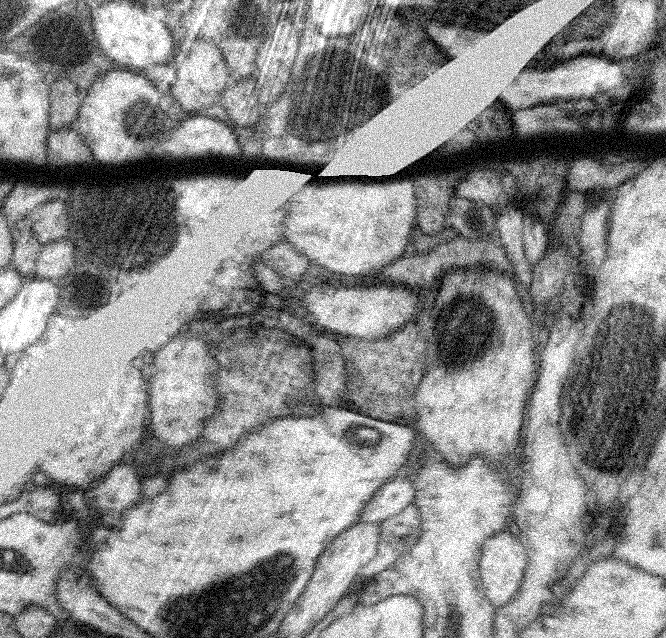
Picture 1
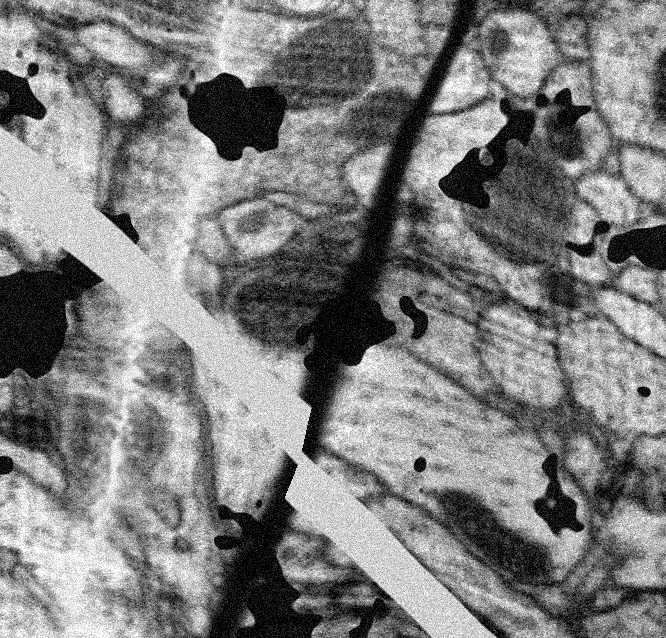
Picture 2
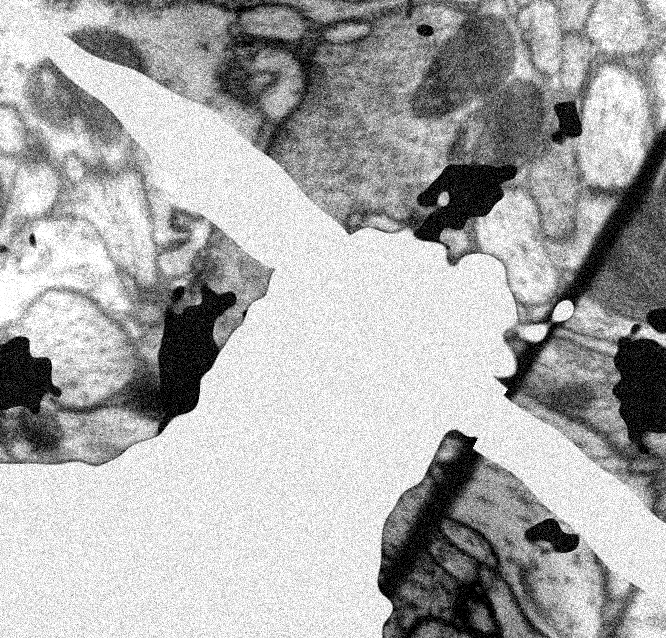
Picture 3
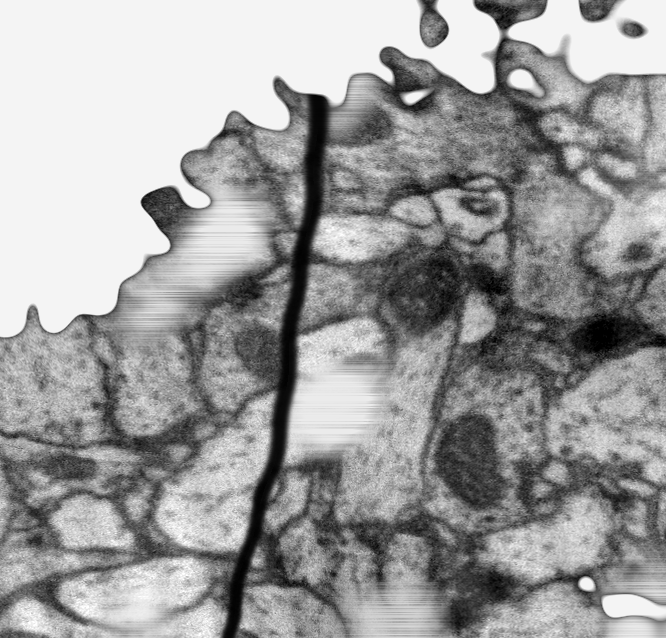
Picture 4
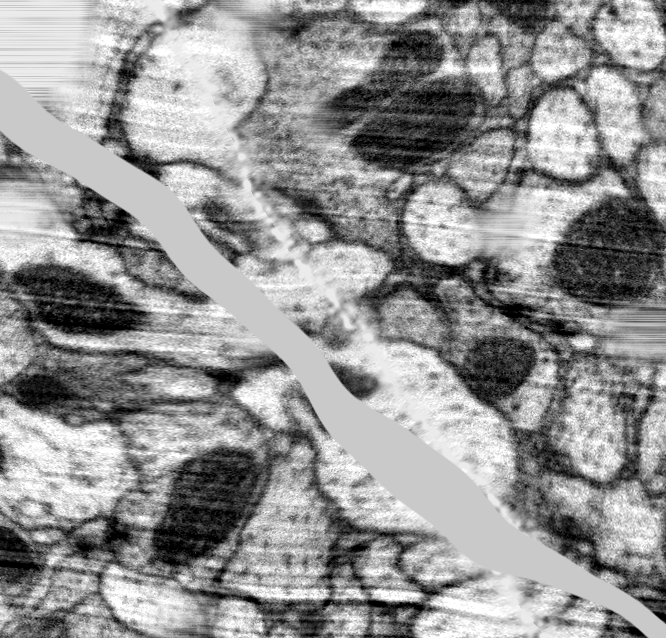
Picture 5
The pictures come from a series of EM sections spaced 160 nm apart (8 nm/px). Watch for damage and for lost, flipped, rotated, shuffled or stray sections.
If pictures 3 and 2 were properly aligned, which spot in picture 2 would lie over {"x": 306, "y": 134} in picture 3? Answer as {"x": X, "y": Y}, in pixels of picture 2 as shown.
{"x": 148, "y": 164}

